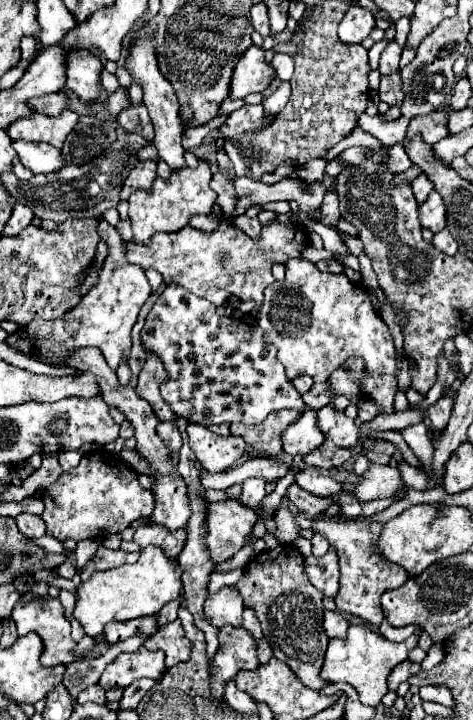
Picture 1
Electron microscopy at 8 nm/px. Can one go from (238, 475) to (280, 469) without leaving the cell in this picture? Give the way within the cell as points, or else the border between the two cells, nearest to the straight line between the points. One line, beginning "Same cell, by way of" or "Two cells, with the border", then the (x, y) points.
Same cell, by way of (260, 465)

